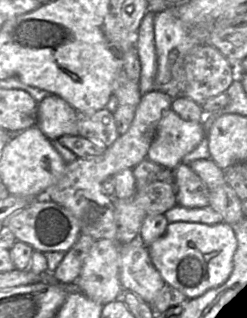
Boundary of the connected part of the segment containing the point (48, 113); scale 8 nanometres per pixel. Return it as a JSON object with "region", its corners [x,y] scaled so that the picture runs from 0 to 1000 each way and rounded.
{"region":[[[198,296],[154,324],[146,396],[206,443],[259,425],[316,425],[312,349],[239,302]]]}

